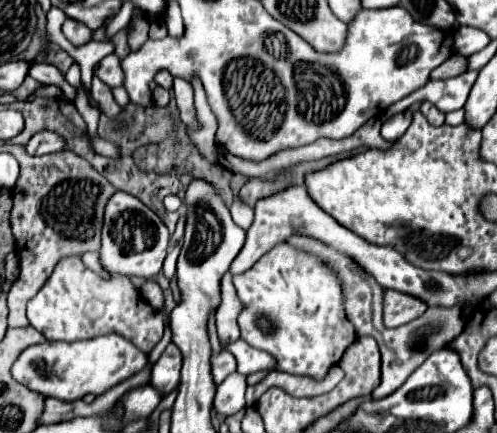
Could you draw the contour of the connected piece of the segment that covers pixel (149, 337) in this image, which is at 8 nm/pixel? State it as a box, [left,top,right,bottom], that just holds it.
[27,257,165,353]

